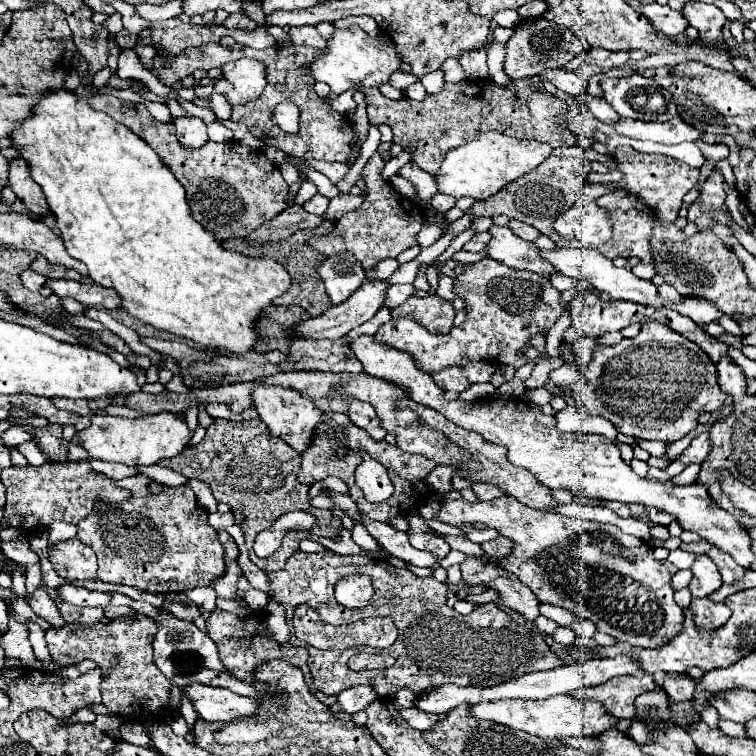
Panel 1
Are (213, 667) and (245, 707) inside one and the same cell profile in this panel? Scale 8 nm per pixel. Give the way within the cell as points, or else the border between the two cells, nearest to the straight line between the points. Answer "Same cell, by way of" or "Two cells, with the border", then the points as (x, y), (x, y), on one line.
Two cells, with the border (191, 683), (197, 681), (204, 682), (209, 686), (227, 688), (227, 690), (232, 690), (241, 696), (247, 696), (252, 698), (252, 700), (258, 701)

